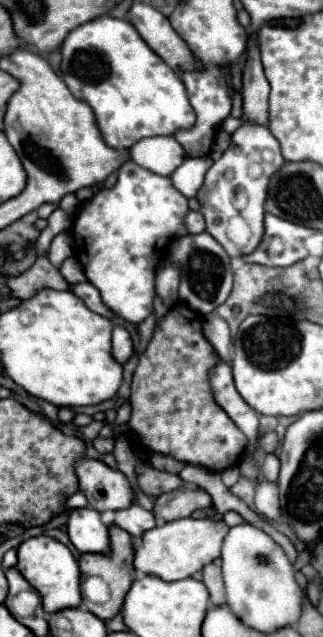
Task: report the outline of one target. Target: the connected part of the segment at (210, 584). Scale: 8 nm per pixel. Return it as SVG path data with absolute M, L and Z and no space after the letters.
M215 559L213 563L203 567L203 583L209 589L211 605L213 607L225 605L225 587L221 581L221 559Z

